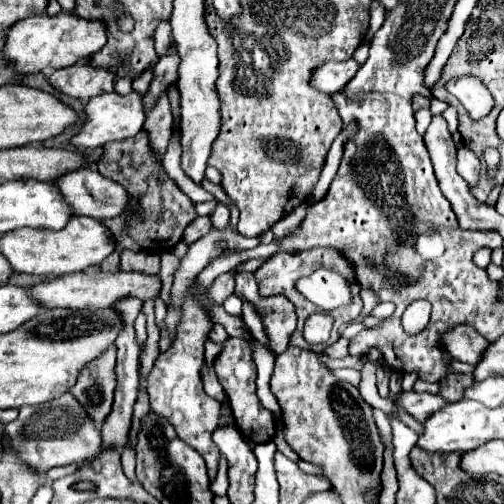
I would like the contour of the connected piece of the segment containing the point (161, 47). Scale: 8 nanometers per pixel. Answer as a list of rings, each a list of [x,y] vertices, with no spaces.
[[[169,21],[160,22],[154,32],[154,46],[158,56],[162,56],[171,41],[171,26]]]

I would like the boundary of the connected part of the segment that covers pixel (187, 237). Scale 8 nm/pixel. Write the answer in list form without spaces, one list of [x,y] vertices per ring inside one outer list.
[[[202,216],[202,218],[196,218],[192,224],[188,224],[188,228],[184,230],[182,241],[187,245],[190,245],[197,240],[200,240],[208,230],[212,228],[212,222],[208,216]]]

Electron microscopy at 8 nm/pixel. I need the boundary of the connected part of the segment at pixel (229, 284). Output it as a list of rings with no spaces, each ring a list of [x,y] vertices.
[[[228,272],[228,274],[220,274],[220,276],[214,280],[214,284],[212,284],[212,288],[210,288],[208,294],[212,296],[214,302],[222,304],[232,292],[234,292],[234,274]]]

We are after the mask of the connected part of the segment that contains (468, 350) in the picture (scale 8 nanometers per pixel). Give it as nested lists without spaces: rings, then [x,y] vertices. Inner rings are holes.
[[[460,324],[458,328],[452,328],[452,332],[444,334],[444,350],[460,362],[476,364],[486,346],[488,340],[466,324]]]

